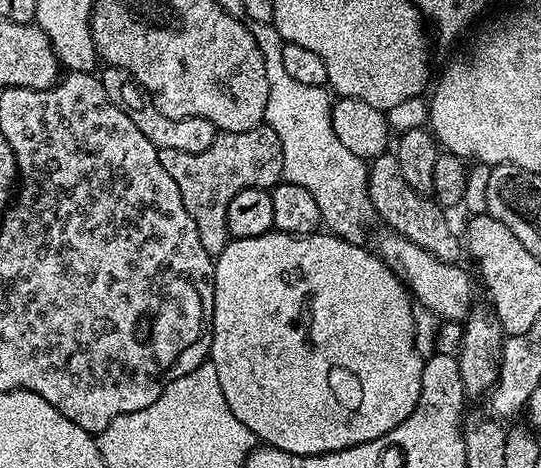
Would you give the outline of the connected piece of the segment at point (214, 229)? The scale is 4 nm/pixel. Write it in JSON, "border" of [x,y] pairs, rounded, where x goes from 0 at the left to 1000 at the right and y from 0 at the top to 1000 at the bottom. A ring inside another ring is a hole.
{"border":[[[488,263],[440,284],[403,282],[383,323],[348,327],[294,318],[290,329],[309,374],[323,382],[331,417],[338,417],[338,442],[353,468],[360,468],[360,494],[368,494],[375,536],[396,553],[423,526],[427,513],[420,494],[420,442],[427,425],[451,404],[499,406],[521,385],[523,314],[516,306],[516,288],[508,288],[508,280]]]}

